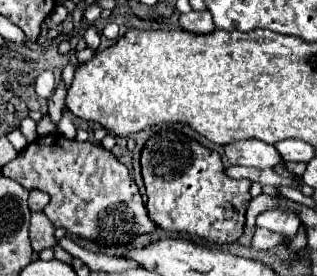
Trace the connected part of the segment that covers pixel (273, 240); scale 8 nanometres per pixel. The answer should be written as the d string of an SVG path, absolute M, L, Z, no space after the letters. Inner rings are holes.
M256 228L252 238L252 248L256 250L270 250L286 242L286 236L280 236L278 232L270 232L266 228Z

